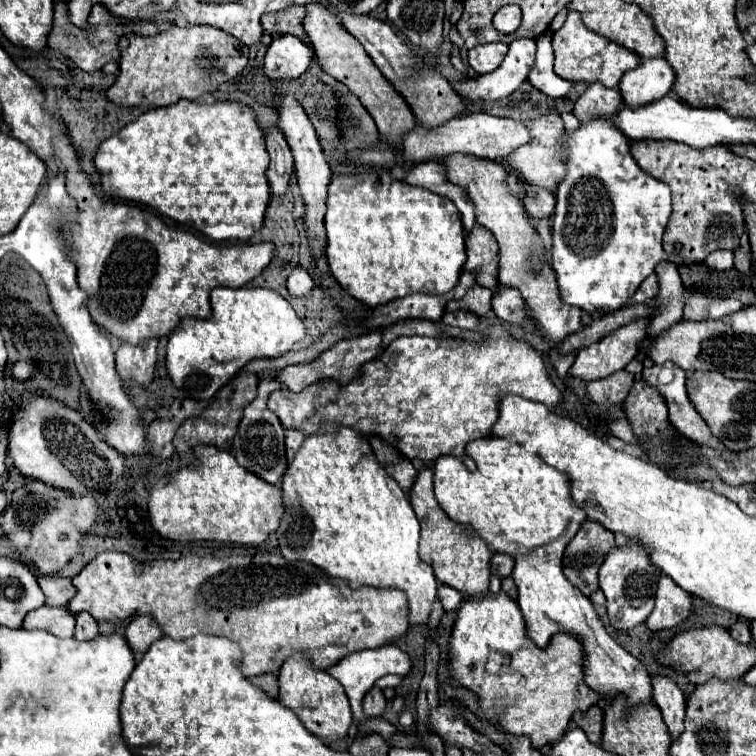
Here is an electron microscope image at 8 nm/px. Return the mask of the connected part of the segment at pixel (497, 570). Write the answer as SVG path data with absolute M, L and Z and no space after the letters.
M495 553L493 559L491 559L491 573L495 573L495 575L509 577L511 571L513 571L513 567L515 567L513 557L507 555L507 553Z

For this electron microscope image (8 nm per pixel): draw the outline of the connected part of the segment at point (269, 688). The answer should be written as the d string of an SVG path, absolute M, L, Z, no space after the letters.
M271 673L271 675L257 675L257 677L251 677L249 679L253 685L261 687L269 697L277 699L277 675Z

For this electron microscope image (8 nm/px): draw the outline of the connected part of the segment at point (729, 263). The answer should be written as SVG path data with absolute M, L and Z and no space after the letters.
M713 251L705 263L713 269L719 269L719 271L725 271L725 269L733 269L733 253L731 251Z

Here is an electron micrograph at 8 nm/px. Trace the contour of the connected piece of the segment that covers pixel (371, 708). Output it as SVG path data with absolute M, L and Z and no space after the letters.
M373 687L365 699L363 699L363 709L365 713L369 713L369 717L379 717L385 709L385 697L383 697L383 691L379 687Z

